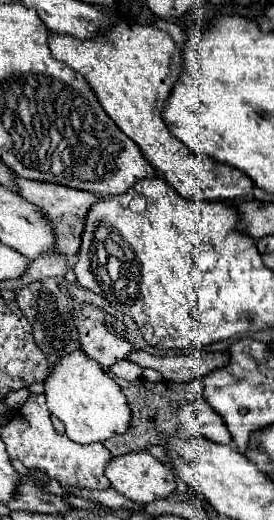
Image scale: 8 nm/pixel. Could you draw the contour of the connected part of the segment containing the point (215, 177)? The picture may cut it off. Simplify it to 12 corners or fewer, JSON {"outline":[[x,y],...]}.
{"outline":[[154,26],[94,40],[50,34],[54,58],[90,82],[182,198],[232,202],[244,172],[192,152],[162,106],[184,68]]}

